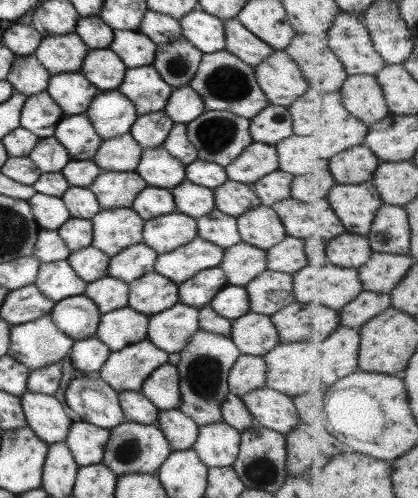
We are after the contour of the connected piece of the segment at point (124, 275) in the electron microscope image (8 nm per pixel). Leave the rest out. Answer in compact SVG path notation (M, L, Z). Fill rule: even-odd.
M143 242L129 245L109 259L107 275L128 284L138 277L153 273L156 256L157 253Z

